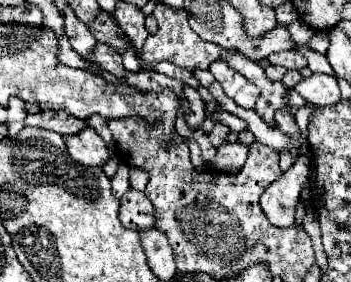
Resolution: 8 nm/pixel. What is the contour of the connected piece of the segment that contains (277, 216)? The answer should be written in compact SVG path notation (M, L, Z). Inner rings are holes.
M300 154L294 164L288 168L288 172L274 182L274 186L268 186L266 194L260 198L260 206L270 220L270 224L286 228L294 224L294 208L300 198L300 190L308 184L308 180L314 176L314 164L308 154Z

